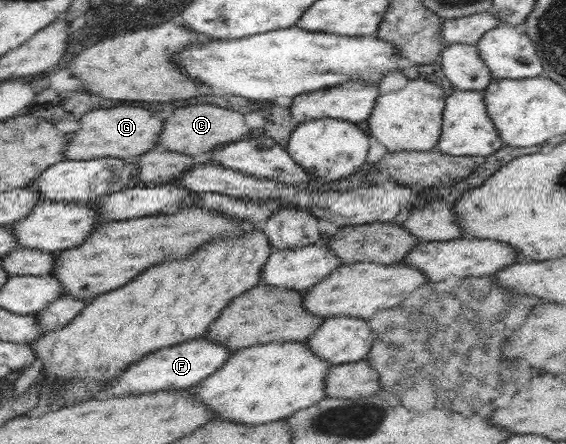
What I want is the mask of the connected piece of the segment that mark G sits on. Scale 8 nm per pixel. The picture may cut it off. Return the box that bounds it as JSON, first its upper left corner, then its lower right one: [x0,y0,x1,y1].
[65,107,164,160]

